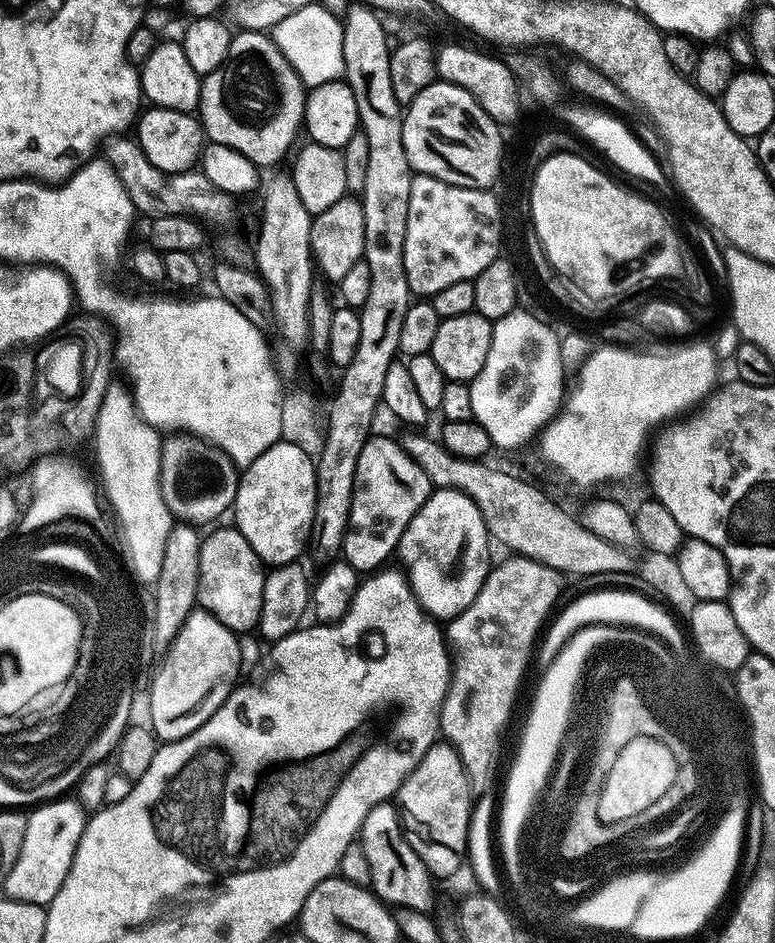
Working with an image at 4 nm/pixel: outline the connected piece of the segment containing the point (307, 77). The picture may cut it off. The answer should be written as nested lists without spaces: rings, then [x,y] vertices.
[[[320,2],[287,15],[272,29],[272,37],[283,56],[294,66],[305,87],[313,88],[344,76],[343,23]]]

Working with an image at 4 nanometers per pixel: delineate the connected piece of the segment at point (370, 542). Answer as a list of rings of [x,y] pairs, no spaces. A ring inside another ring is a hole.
[[[373,435],[362,446],[362,454],[358,454],[358,466],[354,470],[354,490],[352,491],[352,505],[348,515],[348,532],[344,536],[342,545],[343,563],[349,564],[357,574],[372,574],[381,567],[380,564],[388,555],[395,553],[400,547],[400,539],[410,526],[410,518],[418,514],[418,510],[426,502],[426,498],[431,496],[434,485],[430,478],[406,454],[406,450],[395,440],[388,436]]]

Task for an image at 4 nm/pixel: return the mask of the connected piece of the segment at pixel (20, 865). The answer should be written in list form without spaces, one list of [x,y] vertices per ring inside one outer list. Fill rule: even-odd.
[[[56,798],[51,802],[41,803],[27,813],[28,825],[18,862],[14,862],[2,886],[5,897],[47,906],[58,894],[62,882],[66,882],[66,874],[84,833],[86,809],[75,799],[64,799],[66,798]]]

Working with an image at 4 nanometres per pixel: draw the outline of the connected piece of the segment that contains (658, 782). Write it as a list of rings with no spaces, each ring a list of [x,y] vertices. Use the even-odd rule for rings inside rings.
[[[639,734],[628,740],[617,751],[616,761],[610,770],[609,784],[606,789],[605,809],[611,817],[618,818],[621,814],[636,812],[643,804],[657,801],[675,780],[678,769],[675,758],[670,750],[660,741],[645,734]]]

